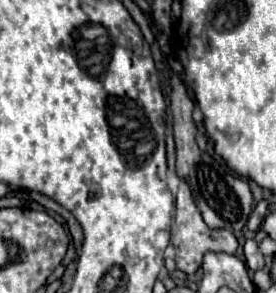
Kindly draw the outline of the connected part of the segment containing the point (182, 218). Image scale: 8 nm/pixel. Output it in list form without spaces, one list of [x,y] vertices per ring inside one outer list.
[[[181,181],[179,185],[179,191],[175,195],[175,221],[173,221],[173,229],[171,229],[171,243],[177,251],[175,255],[175,263],[177,263],[177,269],[187,273],[187,275],[193,275],[201,263],[203,263],[203,255],[207,251],[215,251],[215,253],[231,253],[235,255],[237,249],[239,249],[239,243],[237,243],[237,237],[231,233],[231,231],[225,231],[225,229],[209,229],[201,217],[201,213],[197,211],[195,207],[195,201],[193,201],[193,195],[189,191],[189,185],[185,181]]]

